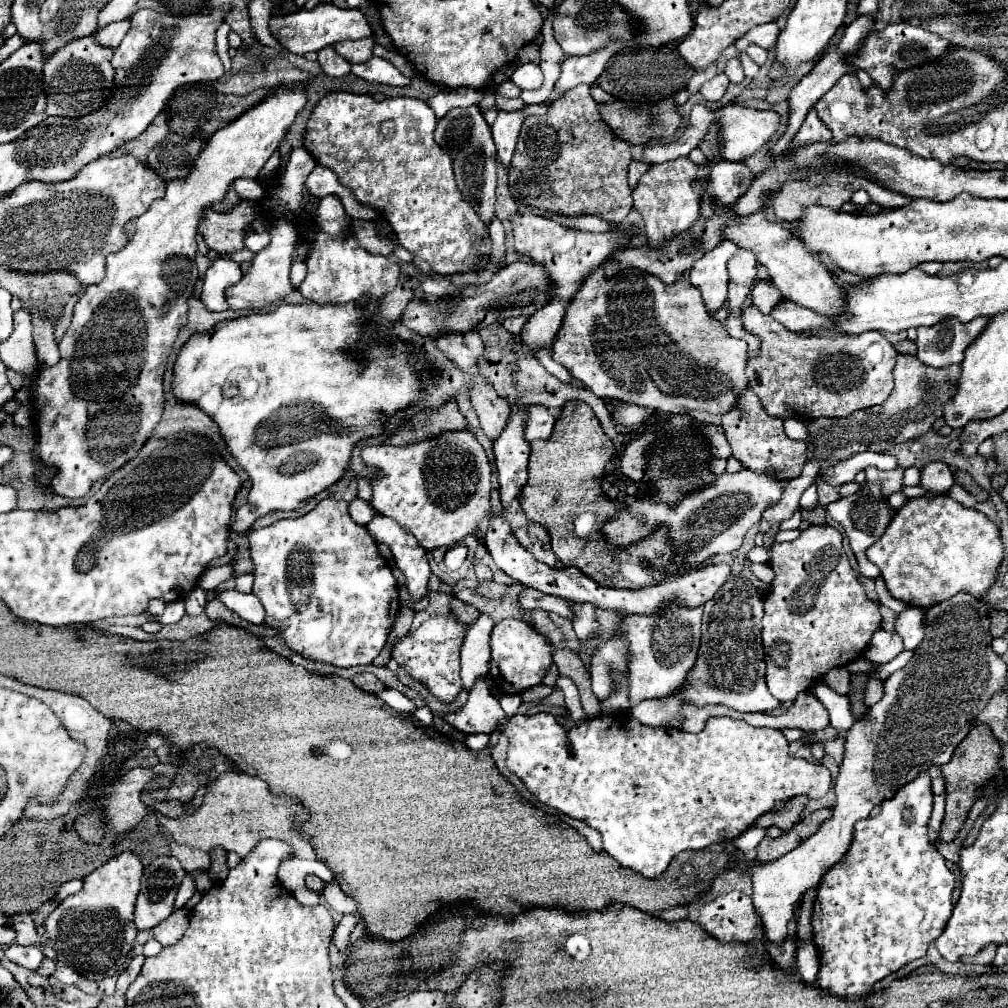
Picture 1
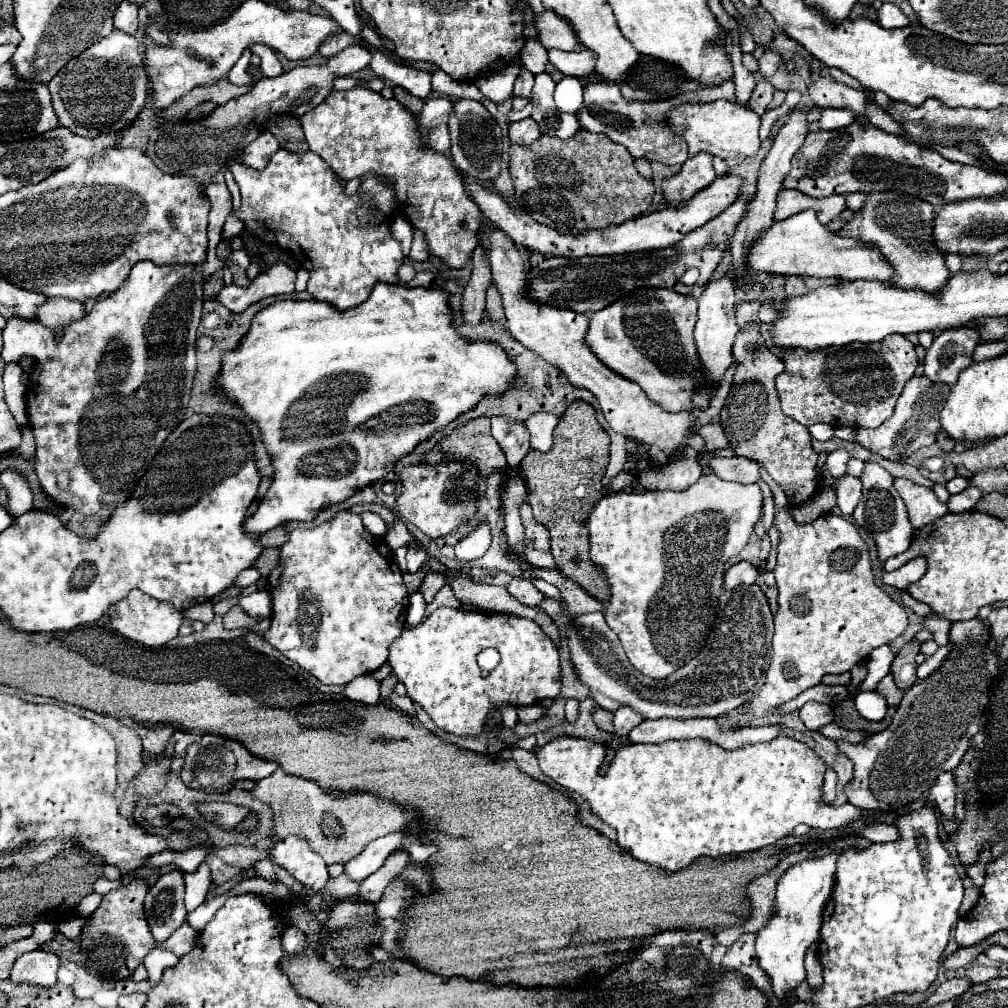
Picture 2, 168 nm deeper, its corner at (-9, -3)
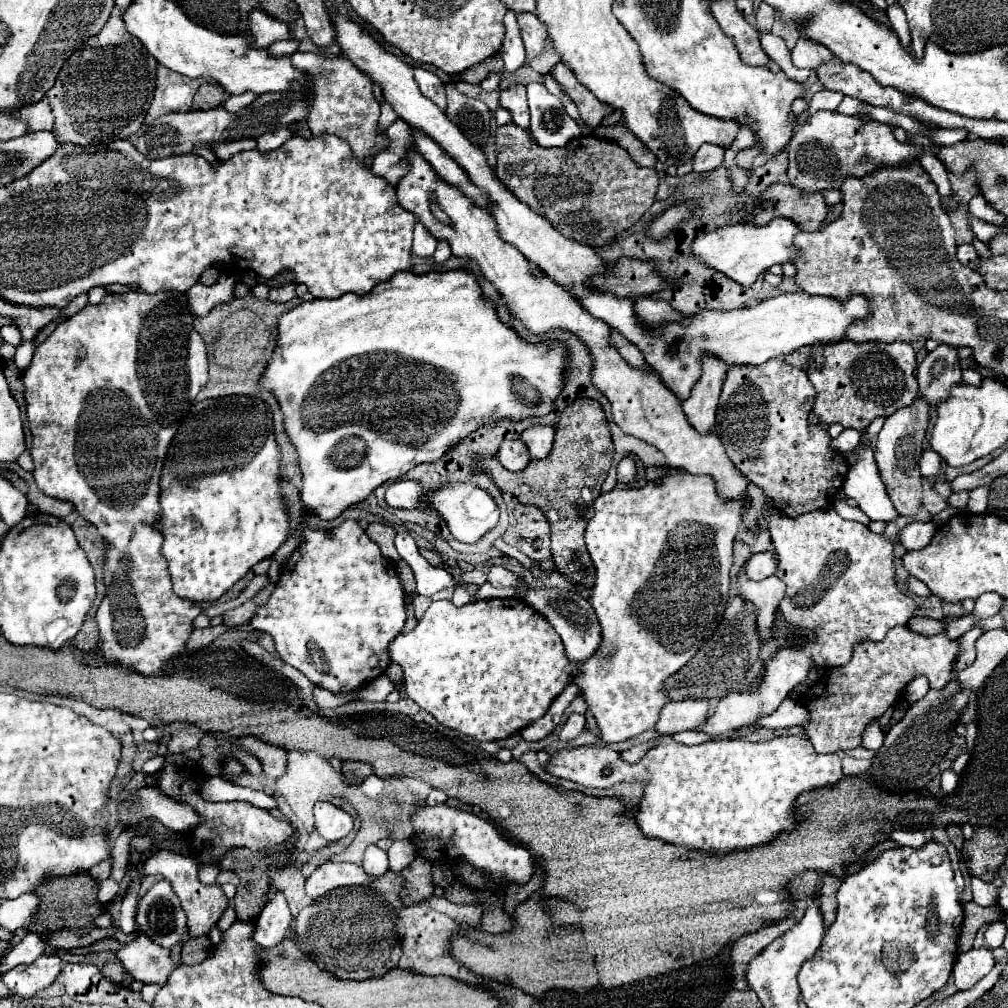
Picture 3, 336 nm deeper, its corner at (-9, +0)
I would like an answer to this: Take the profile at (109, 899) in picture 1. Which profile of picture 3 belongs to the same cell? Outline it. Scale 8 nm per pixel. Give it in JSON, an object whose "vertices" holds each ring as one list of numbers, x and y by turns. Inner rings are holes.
{"vertices":[[139,929,135,931,135,941,121,945,117,951,125,971,141,981,141,983,165,983,169,973,175,969,173,961,169,959,169,951,155,945,147,935]]}

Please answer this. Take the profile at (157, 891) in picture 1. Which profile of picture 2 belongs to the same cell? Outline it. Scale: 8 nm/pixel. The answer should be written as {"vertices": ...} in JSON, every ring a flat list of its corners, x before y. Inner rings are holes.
{"vertices":[[171,870,163,874,155,886,149,888,145,898,145,916,149,930,157,942,165,942,187,916,185,904,185,882,181,870]]}

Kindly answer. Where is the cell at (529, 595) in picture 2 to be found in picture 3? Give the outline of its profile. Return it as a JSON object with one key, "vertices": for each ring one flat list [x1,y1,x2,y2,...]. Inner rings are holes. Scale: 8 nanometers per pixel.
{"vertices":[[495,565,495,567,489,569,487,581,491,585,495,585,495,587,507,587,507,585,511,585,511,587,523,587,523,585,527,585,523,577,515,575,513,571,509,571,509,569,501,567,501,565]]}

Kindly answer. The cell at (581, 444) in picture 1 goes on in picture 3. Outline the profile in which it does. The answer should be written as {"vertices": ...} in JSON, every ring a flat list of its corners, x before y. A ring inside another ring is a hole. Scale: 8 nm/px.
{"vertices":[[577,399,561,413,557,429,555,429,555,445,545,459,529,461,529,465,517,473,503,469,503,465,499,465,497,457,487,457,487,461,483,461,483,469,487,469,487,475,497,485,499,491,511,493,519,503,537,505,543,511,543,515,549,519,549,525,551,525,551,555,553,555,553,561,555,561,559,573,565,577,573,577,575,583,585,585,585,587,595,585,595,567,585,549,583,535,585,535,587,521,593,513,593,503,601,495,601,485,611,467,611,459,613,459,613,441,611,441,607,419,605,419,605,413,603,413,599,401]]}

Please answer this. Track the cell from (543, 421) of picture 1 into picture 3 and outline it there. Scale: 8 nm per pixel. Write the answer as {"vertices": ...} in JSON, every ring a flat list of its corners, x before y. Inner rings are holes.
{"vertices":[[531,425,521,433,521,441,527,445,531,459,547,457,553,447,555,429,551,425]]}

